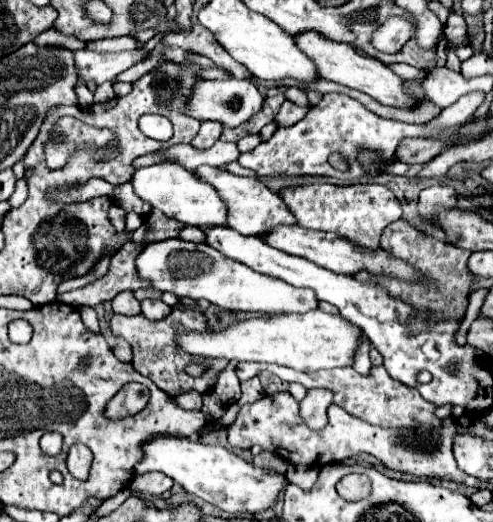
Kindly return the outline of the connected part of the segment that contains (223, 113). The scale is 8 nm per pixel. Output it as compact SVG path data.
M238 79L198 81L192 87L190 99L186 99L186 107L182 109L182 113L198 121L218 121L228 129L236 129L262 109L262 101L264 101L262 93L250 81L238 81Z

